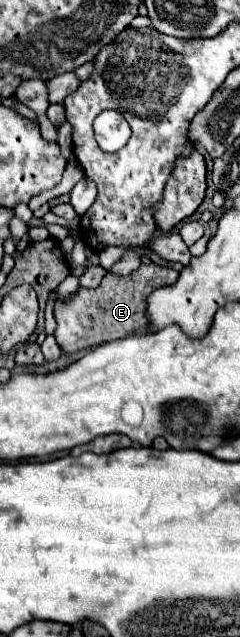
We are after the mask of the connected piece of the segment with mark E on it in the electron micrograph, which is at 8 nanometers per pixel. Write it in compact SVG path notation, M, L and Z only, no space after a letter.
M156 263L140 265L128 277L106 273L100 287L78 289L72 295L72 299L56 303L56 307L54 307L54 317L56 317L54 339L58 341L58 345L64 353L76 353L80 349L86 349L86 347L92 347L98 343L122 339L132 333L142 333L142 331L146 331L146 325L148 325L148 319L144 315L148 295L162 285L176 283L176 279L178 279L178 273L174 269L162 267Z

